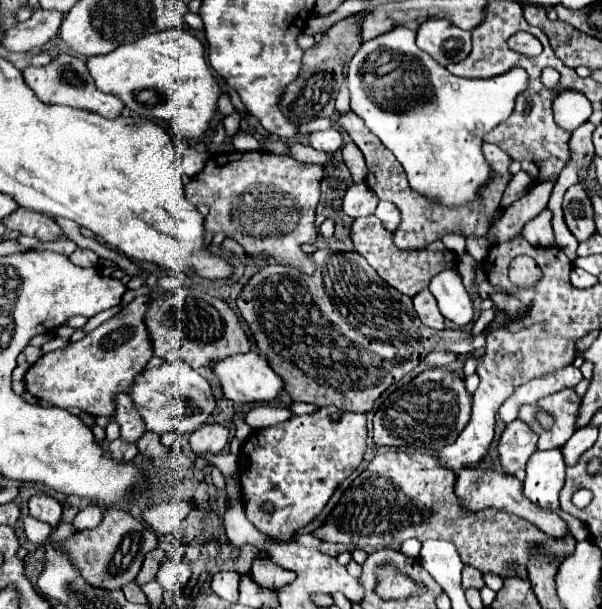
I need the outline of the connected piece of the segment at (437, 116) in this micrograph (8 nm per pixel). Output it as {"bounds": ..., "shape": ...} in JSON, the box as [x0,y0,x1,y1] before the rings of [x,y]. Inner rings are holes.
{"bounds":[347,26,527,206],"shape":[[[397,26],[387,34],[363,42],[349,62],[347,86],[351,108],[363,118],[367,128],[391,148],[407,172],[411,188],[439,204],[459,206],[473,200],[479,188],[491,178],[491,168],[481,152],[483,136],[509,118],[517,94],[527,86],[527,72],[523,68],[513,68],[489,80],[457,78],[427,52],[417,48],[413,30]],[[381,54],[389,54],[389,60],[395,60],[395,64],[405,58],[409,58],[411,64],[407,64],[403,72],[393,70],[377,76],[375,68],[375,74],[361,76],[357,60],[367,58],[367,64],[373,64],[375,56]]]}

